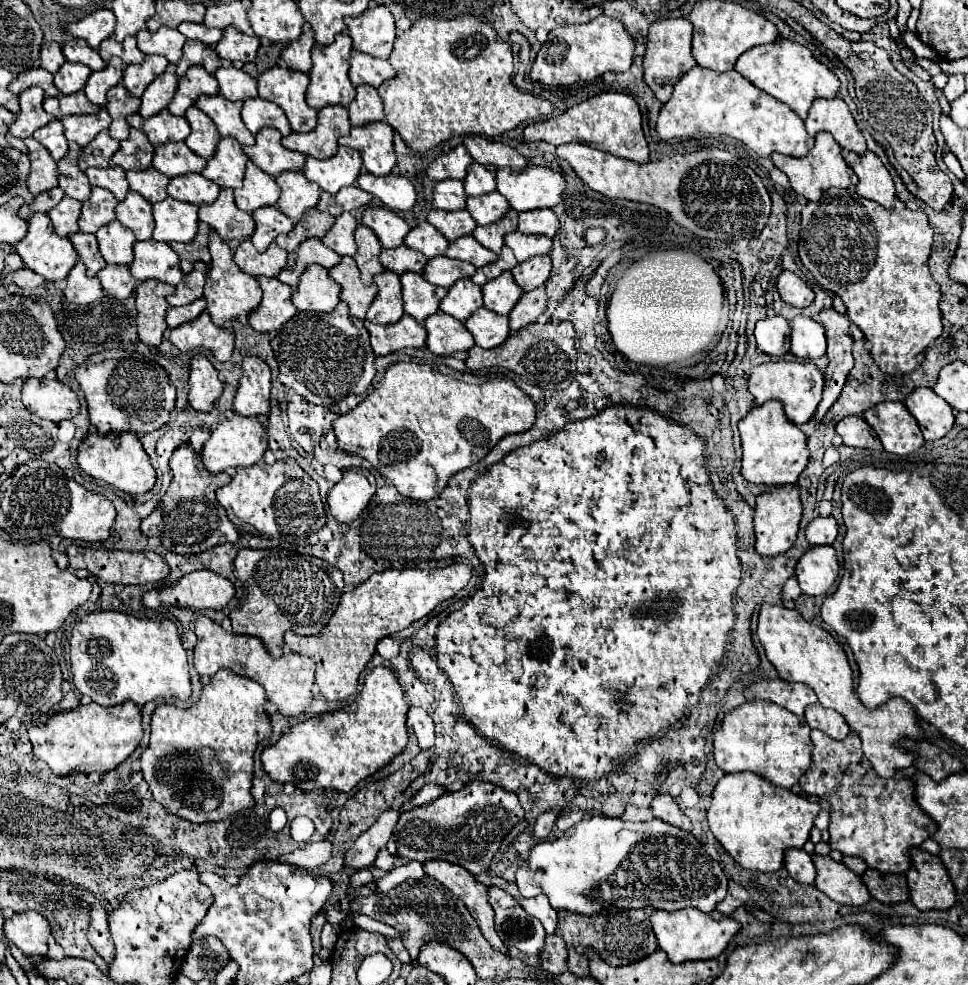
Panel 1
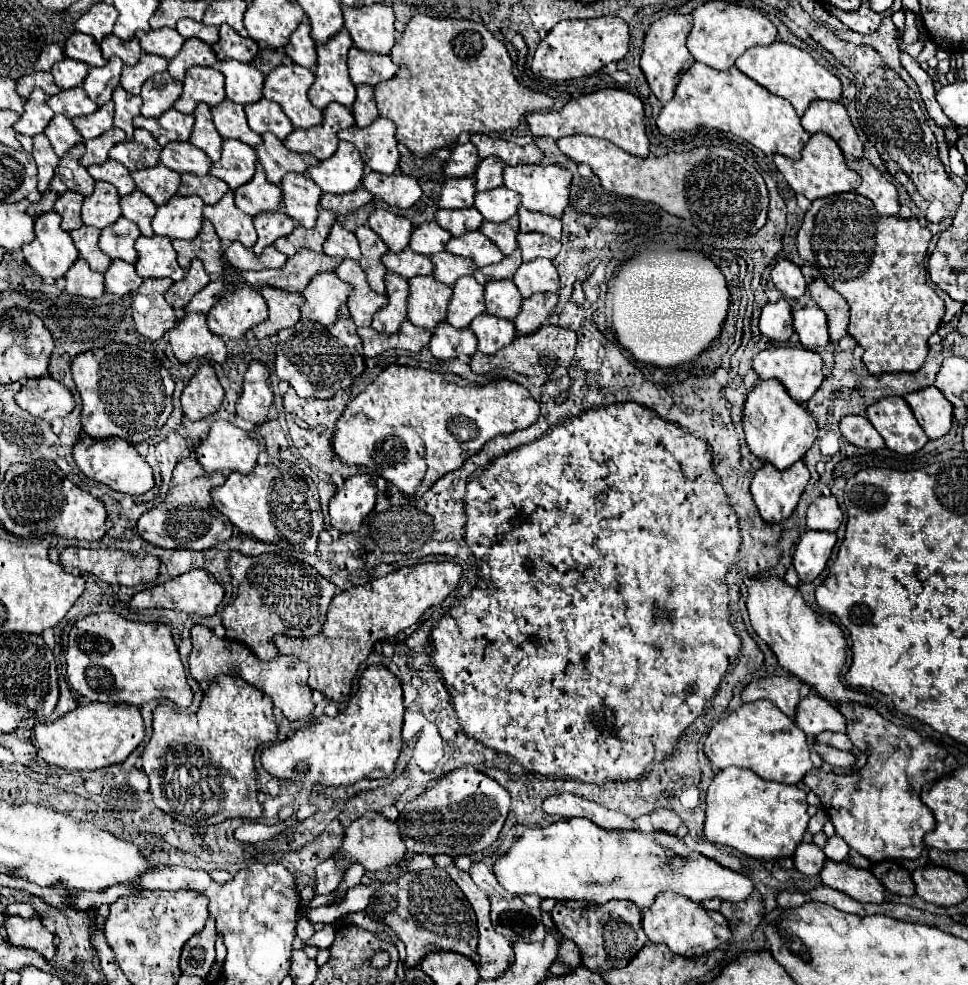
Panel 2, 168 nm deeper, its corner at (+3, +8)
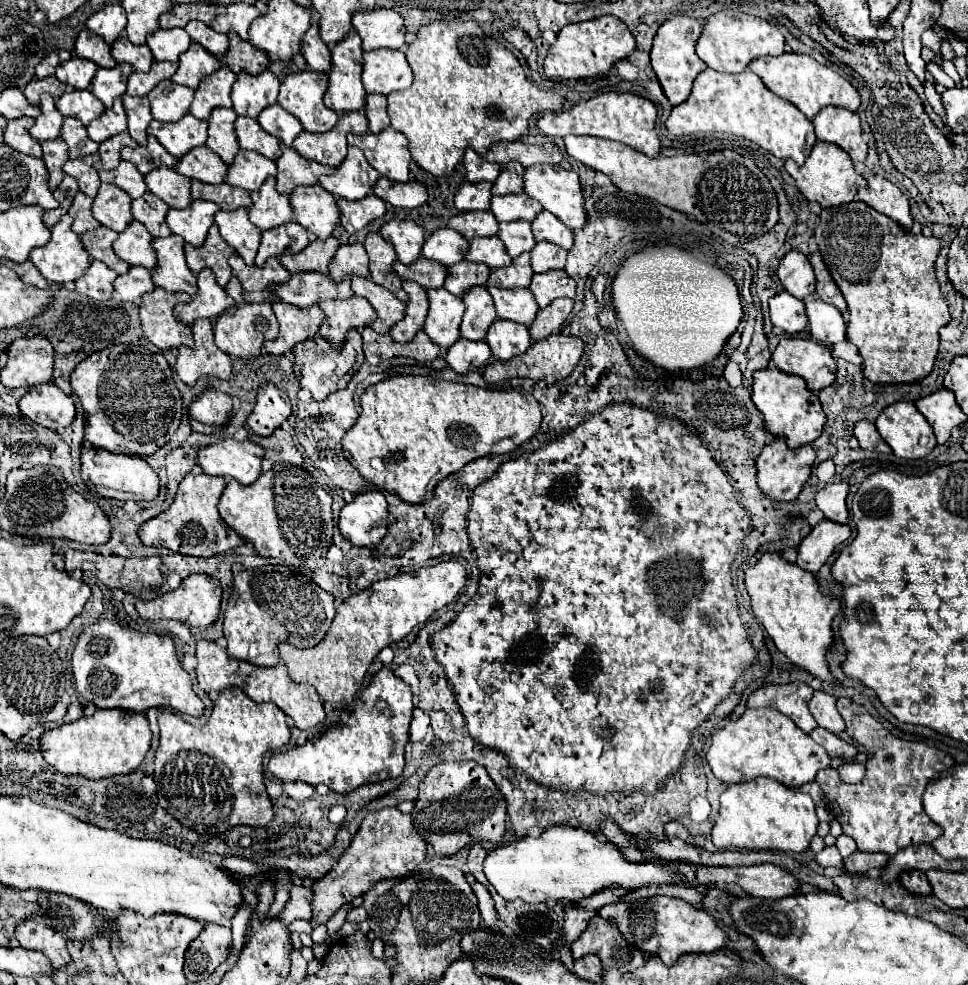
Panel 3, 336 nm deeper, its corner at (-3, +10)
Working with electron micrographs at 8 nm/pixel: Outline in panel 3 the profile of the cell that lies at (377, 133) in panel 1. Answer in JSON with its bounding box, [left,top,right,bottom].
[348,127,410,183]

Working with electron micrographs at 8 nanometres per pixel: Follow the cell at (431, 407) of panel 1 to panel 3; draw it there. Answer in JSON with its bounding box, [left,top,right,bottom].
[342,375,542,503]

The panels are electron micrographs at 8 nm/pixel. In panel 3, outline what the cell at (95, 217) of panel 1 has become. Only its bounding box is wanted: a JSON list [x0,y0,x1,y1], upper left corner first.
[92,183,132,233]

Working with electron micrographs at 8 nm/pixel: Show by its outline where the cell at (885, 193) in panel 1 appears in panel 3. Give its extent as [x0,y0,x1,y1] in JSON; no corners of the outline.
[858,175,912,229]

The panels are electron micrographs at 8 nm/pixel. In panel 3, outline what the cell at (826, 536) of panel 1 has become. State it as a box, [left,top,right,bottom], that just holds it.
[816,483,848,523]

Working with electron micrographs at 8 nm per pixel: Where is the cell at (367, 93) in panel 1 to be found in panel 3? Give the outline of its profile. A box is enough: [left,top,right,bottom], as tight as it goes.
[366,95,390,133]

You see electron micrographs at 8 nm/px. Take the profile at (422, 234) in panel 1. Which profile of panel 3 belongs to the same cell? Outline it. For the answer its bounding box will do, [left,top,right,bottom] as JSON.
[422,227,470,267]

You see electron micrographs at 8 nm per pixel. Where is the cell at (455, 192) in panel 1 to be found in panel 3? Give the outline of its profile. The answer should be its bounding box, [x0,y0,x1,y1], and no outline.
[454,181,492,211]

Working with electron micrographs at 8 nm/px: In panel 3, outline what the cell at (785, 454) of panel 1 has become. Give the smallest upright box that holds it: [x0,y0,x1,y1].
[752,367,826,449]

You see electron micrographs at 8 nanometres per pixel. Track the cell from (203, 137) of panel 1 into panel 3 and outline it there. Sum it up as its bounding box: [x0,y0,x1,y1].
[206,109,240,165]

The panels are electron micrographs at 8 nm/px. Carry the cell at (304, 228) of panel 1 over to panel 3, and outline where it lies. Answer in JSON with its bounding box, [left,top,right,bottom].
[280,237,338,275]

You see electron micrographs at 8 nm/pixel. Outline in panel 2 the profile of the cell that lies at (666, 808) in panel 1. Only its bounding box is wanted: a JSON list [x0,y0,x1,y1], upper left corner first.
[650,807,688,837]

